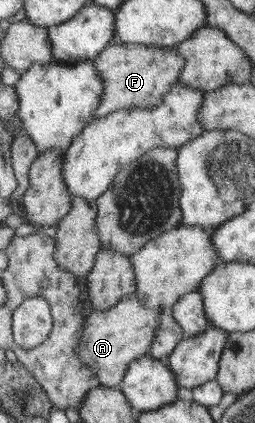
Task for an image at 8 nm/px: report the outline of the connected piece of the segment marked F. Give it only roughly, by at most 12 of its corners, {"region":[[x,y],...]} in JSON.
{"region":[[115,41],[98,57],[94,118],[152,108],[186,68],[170,49]]}

